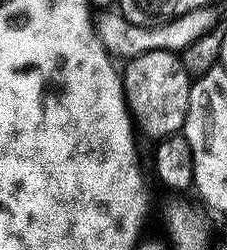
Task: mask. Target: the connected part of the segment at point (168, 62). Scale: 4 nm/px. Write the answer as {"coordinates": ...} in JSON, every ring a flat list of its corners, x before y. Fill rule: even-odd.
{"coordinates":[[160,46,151,52,136,56,122,68,124,81,124,101,139,131,153,136,159,142,166,136,183,133,186,114,190,106,190,90,193,77,188,75,183,59],[141,128,141,129,140,129]]}

